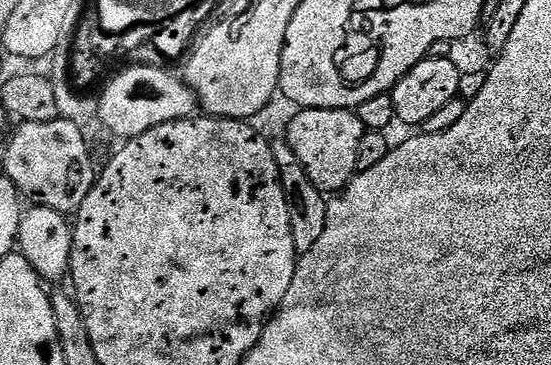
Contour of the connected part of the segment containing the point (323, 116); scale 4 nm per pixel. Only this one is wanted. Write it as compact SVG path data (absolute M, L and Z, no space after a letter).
M308 107L297 112L298 116L286 127L284 138L292 145L304 173L323 193L340 193L358 174L356 149L360 149L360 137L364 137L366 127L353 110L316 109Z

